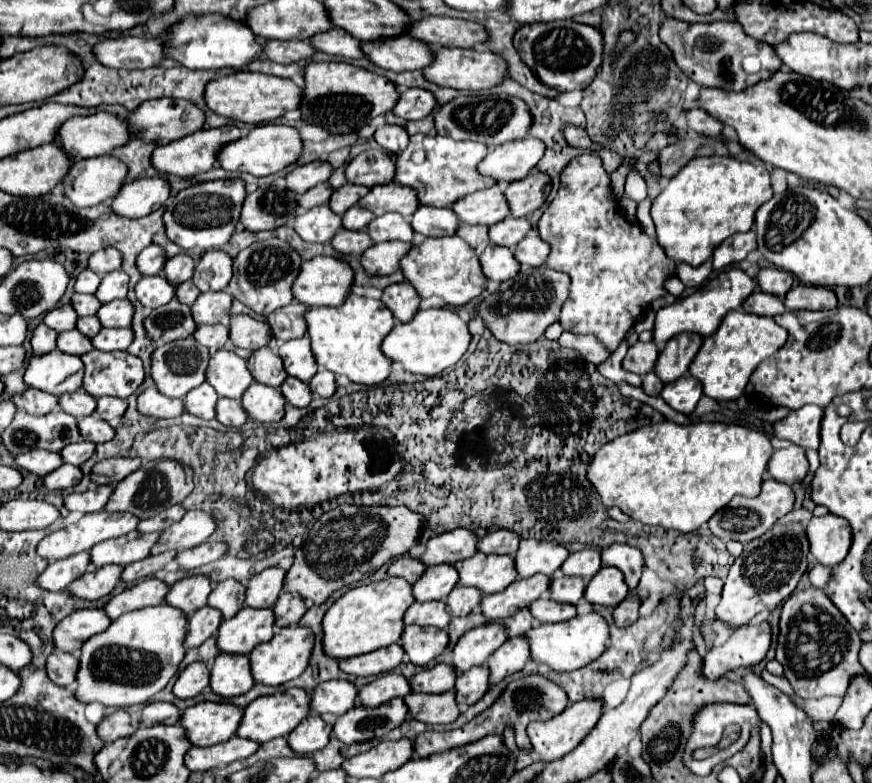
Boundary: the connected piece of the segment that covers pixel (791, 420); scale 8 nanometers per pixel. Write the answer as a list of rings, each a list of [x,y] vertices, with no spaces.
[[[804,405],[802,409],[792,411],[788,417],[772,423],[772,431],[778,439],[786,439],[804,449],[818,449],[820,421],[822,409],[816,405]]]

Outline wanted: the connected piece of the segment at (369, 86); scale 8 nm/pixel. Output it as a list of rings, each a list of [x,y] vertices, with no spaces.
[[[308,63],[304,67],[304,87],[300,113],[302,121],[318,125],[330,133],[352,133],[368,125],[374,117],[392,111],[398,91],[392,81],[348,63]]]

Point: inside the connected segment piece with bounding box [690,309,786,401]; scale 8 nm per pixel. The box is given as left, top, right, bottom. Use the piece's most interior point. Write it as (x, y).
(723, 365)

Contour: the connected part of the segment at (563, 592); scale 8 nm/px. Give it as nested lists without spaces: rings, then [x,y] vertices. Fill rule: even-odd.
[[[554,577],[550,583],[550,599],[558,601],[558,603],[570,603],[576,605],[578,599],[582,599],[586,591],[586,583],[580,577]]]

